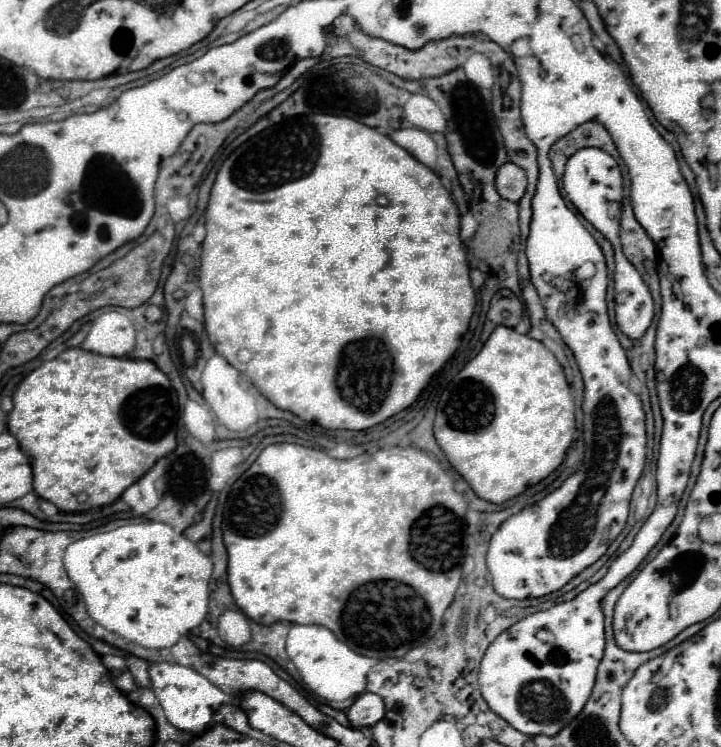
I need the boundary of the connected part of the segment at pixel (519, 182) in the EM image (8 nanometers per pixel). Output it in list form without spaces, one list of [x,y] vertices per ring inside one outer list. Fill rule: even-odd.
[[[503,163],[499,167],[499,171],[497,171],[495,187],[497,187],[497,193],[503,199],[509,199],[509,201],[517,203],[523,197],[523,193],[525,193],[527,175],[525,175],[525,171],[519,165],[515,165],[515,163]]]

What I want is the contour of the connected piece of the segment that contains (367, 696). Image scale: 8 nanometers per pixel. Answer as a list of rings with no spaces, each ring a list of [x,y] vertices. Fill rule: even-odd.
[[[365,691],[355,699],[355,703],[347,711],[347,719],[351,727],[363,729],[363,727],[373,727],[379,719],[385,715],[385,705],[383,699],[375,693]]]

